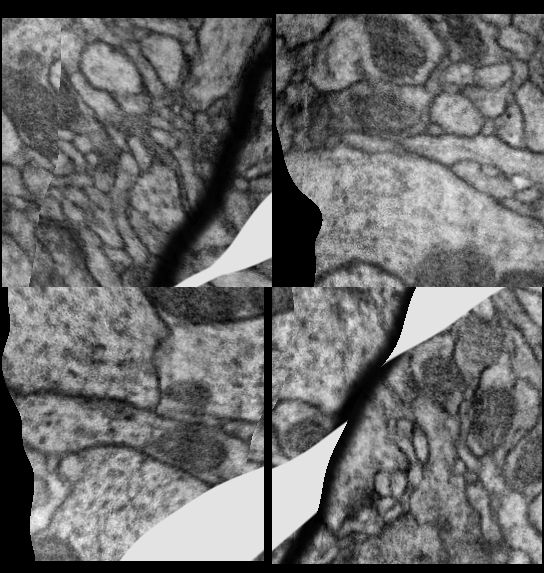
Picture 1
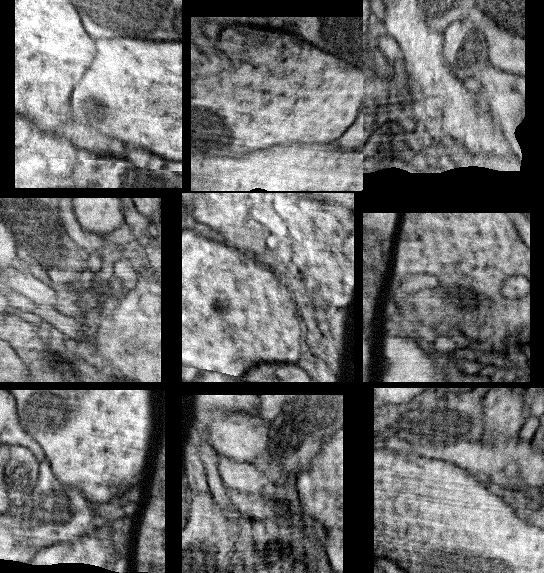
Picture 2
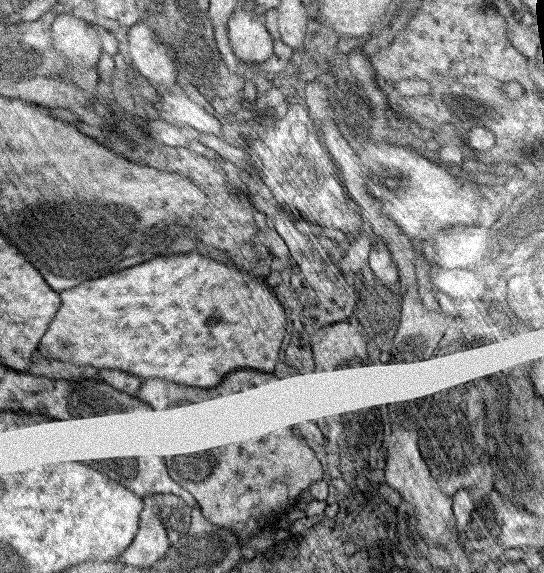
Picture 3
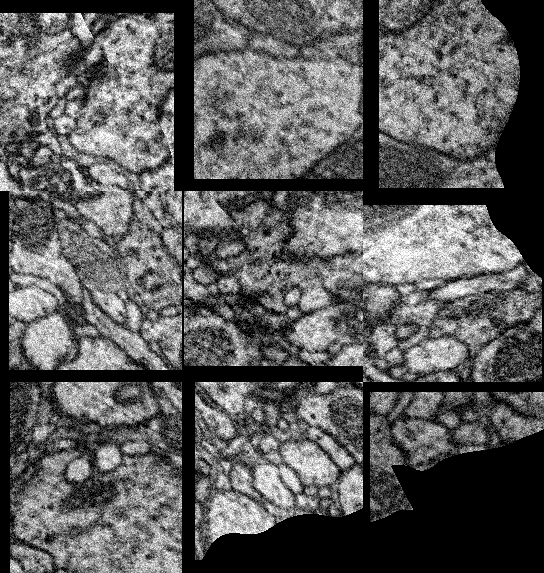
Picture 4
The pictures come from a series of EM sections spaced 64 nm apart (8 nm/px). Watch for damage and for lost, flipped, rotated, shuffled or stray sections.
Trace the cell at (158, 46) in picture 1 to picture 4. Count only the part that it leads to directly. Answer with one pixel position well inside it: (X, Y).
(268, 482)

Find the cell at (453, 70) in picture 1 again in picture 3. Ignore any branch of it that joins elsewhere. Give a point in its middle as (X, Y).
(80, 5)

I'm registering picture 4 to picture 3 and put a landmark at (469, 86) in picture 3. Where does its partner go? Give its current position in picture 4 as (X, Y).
(107, 511)

